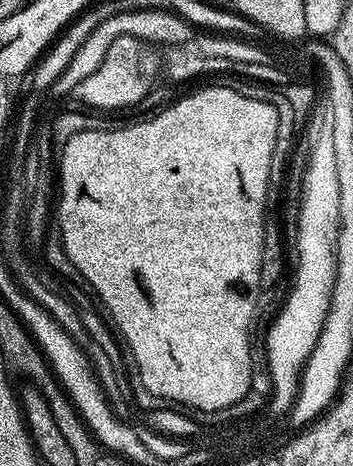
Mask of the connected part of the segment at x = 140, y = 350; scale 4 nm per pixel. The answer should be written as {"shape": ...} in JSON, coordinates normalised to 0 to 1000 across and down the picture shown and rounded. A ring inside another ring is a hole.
{"shape":[[[578,197],[578,206],[521,202],[513,215],[507,208],[459,245],[391,262],[391,270],[357,270],[309,283],[215,283],[178,303],[181,328],[164,335],[164,515],[181,543],[215,573],[229,603],[258,620],[292,667],[312,680],[337,727],[363,745],[368,760],[380,760],[391,803],[402,803],[402,828],[490,869],[538,876],[533,880],[558,886],[603,888],[657,871],[700,845],[711,828],[703,702],[717,685],[705,676],[708,614],[725,612],[725,438],[748,438],[748,343],[759,343],[771,328],[779,268],[771,232],[720,227],[703,215],[660,210],[657,197]]]}

